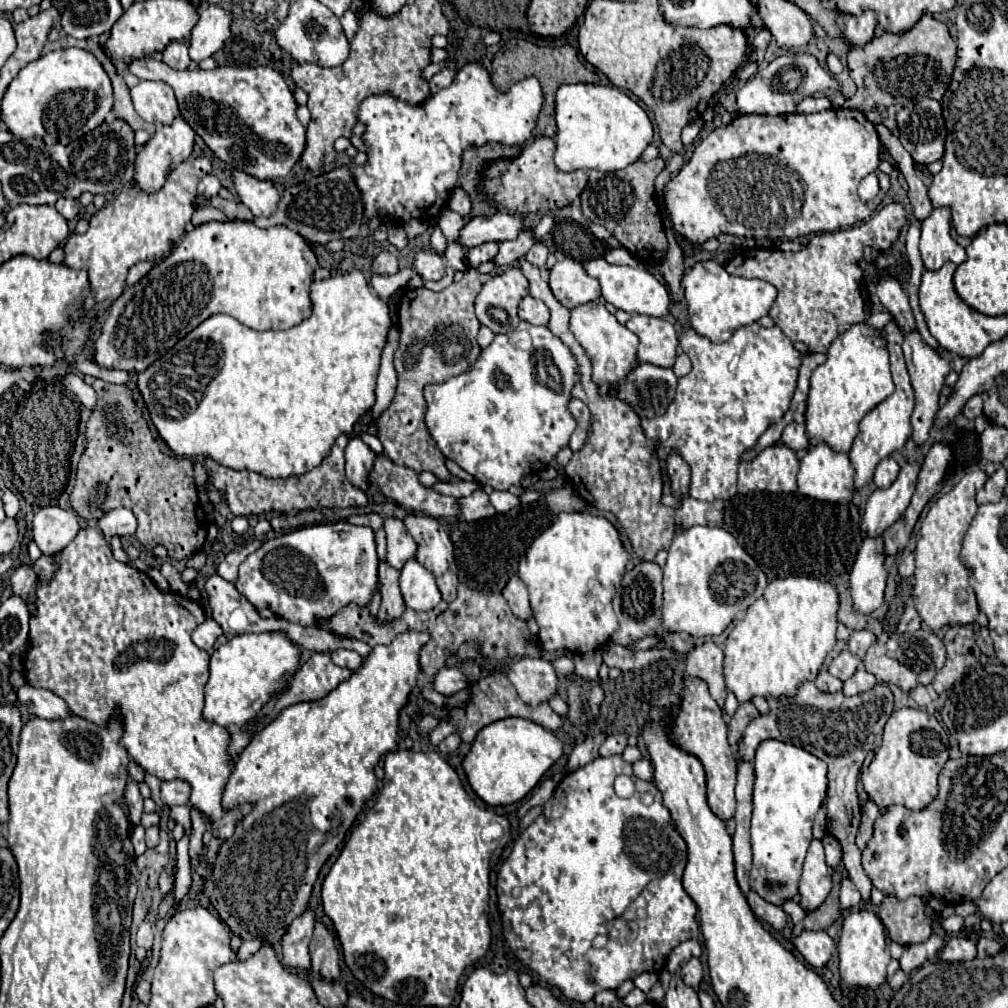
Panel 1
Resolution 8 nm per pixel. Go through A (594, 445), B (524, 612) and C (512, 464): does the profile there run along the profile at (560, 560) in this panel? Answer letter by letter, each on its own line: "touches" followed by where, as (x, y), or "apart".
A: touches (620, 529)
B: touches (528, 594)
C: apart

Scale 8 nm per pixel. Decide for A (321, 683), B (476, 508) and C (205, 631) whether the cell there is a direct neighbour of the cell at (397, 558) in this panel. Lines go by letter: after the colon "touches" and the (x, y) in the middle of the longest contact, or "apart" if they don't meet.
A: apart
B: apart
C: apart

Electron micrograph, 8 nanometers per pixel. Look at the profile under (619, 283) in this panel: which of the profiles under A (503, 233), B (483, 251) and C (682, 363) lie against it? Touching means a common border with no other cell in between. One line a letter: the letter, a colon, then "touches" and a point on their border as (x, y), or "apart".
A: apart
B: apart
C: apart

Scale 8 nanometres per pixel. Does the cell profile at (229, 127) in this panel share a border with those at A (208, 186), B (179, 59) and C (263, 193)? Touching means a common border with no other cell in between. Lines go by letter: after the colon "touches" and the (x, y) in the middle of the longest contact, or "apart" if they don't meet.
A: apart
B: touches (173, 68)
C: touches (251, 175)

